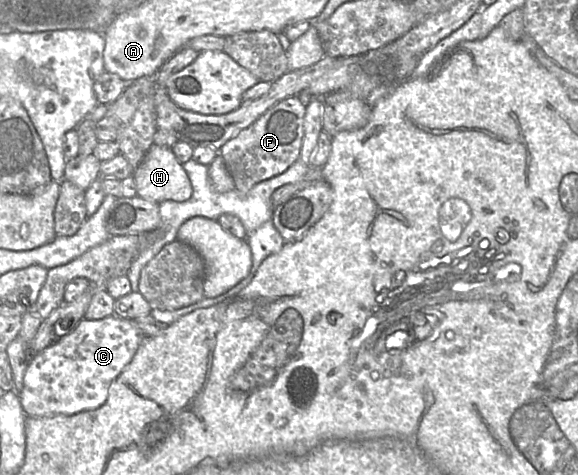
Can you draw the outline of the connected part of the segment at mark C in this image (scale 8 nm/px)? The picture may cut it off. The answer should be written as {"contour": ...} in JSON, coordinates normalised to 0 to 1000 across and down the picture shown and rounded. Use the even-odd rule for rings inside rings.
{"contour":[[[194,663],[176,672],[144,669],[116,705],[71,741],[54,745],[31,834],[47,876],[126,874],[173,857],[196,802],[225,764],[247,699],[230,672]]]}

